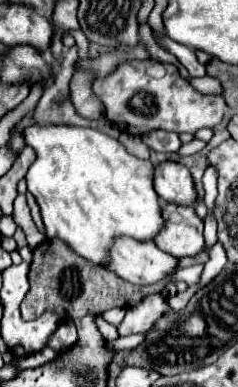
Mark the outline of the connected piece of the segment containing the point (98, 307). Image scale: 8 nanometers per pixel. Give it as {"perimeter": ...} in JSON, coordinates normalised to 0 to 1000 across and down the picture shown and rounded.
{"perimeter":[[[189,620],[139,646],[139,677],[122,693],[122,755],[88,780],[88,817],[97,827],[147,827],[189,801],[231,801],[265,827],[332,827],[366,811],[424,811],[483,791],[567,791],[626,760],[676,755],[718,713],[702,724],[634,734],[634,739],[567,739],[534,724],[508,724],[475,703],[458,703],[433,687],[374,682],[374,672],[324,661],[273,625],[256,620]]]}

